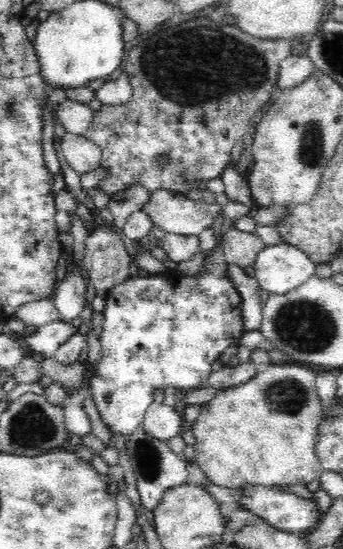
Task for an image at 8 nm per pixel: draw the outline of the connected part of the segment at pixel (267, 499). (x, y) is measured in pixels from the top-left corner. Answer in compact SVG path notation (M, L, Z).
M239 486L239 507L249 509L268 525L290 533L314 530L319 524L320 512L311 499L281 491L275 486Z

